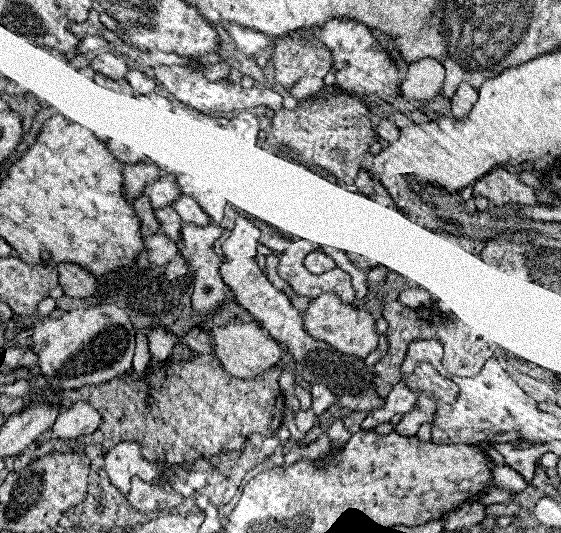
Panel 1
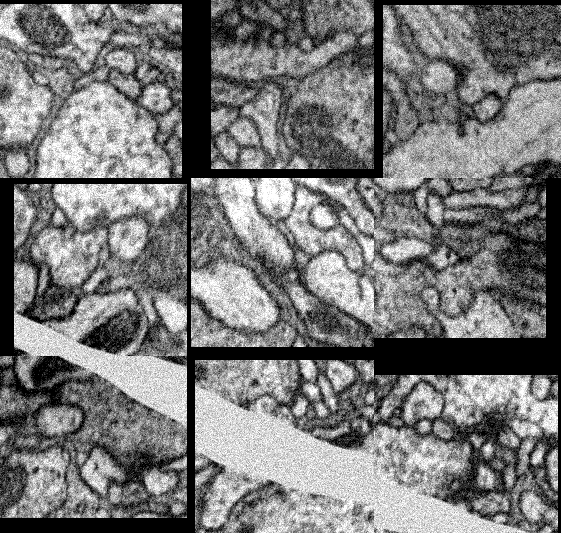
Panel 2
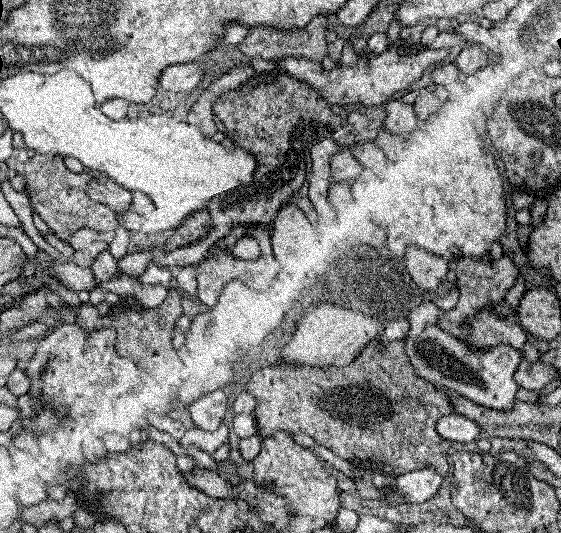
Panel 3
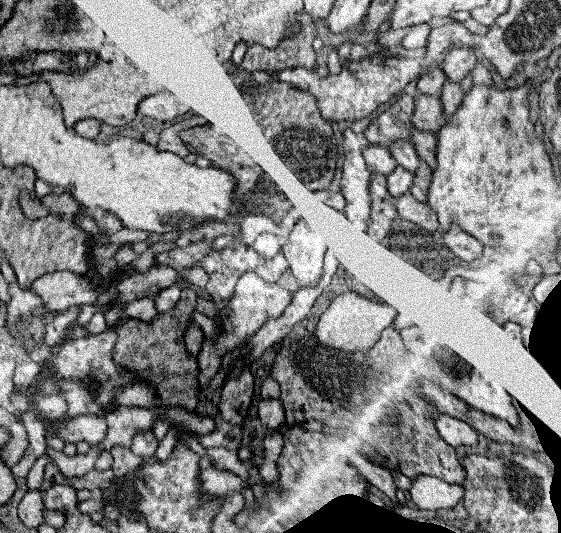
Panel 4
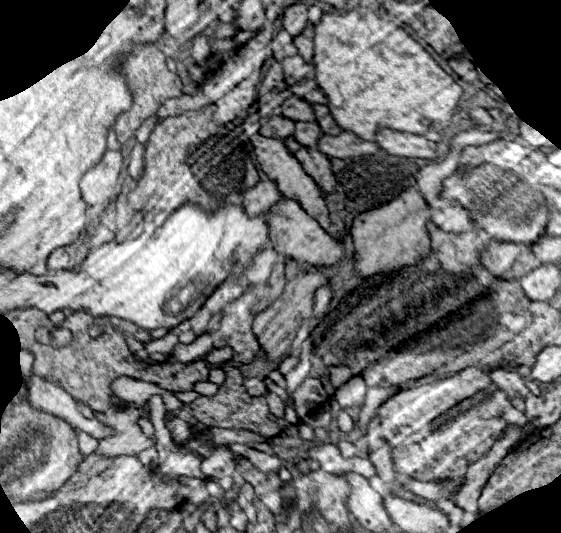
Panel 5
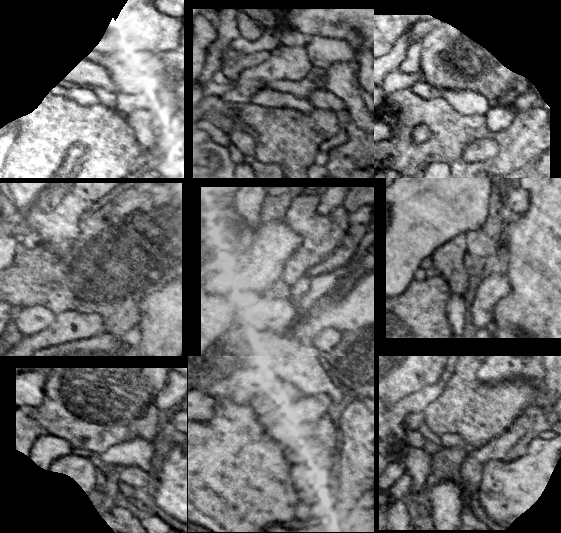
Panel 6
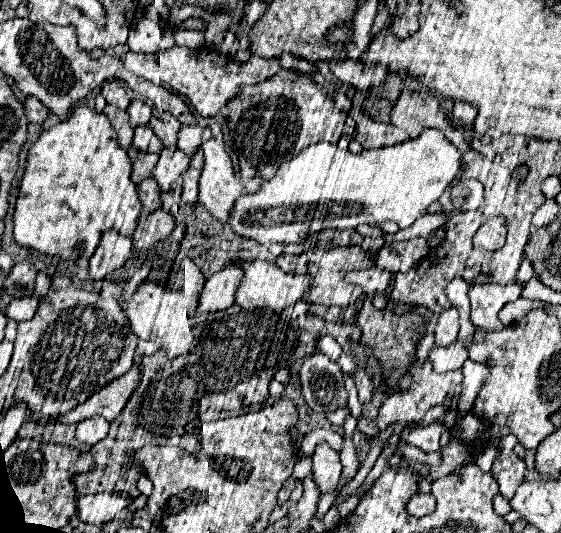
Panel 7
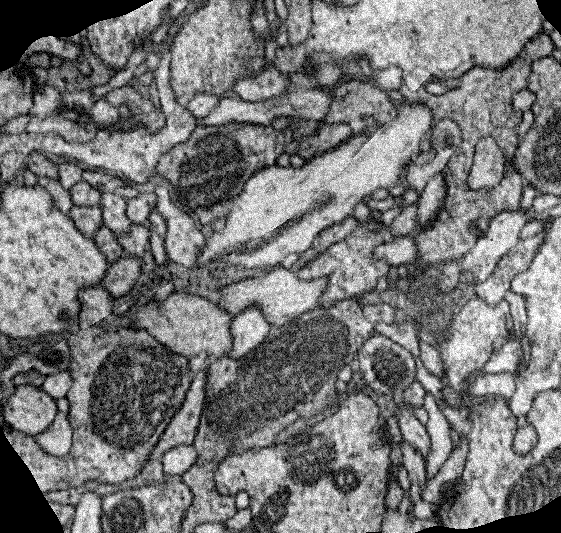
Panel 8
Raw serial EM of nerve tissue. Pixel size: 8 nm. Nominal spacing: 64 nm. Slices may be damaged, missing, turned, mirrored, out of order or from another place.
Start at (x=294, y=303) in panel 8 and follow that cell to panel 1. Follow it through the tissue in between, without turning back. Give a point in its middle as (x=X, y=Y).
(x=352, y=330)

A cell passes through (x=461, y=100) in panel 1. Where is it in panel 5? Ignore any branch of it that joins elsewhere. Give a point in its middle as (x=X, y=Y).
(x=58, y=260)

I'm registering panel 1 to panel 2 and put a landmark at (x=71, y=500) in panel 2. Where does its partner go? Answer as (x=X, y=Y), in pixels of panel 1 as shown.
(x=93, y=500)

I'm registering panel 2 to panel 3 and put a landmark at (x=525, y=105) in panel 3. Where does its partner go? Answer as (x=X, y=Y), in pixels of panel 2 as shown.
(x=7, y=78)

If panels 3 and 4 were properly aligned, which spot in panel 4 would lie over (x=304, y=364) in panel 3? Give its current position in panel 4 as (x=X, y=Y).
(x=320, y=352)

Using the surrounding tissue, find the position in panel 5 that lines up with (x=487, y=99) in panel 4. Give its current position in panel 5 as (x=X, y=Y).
(x=332, y=28)

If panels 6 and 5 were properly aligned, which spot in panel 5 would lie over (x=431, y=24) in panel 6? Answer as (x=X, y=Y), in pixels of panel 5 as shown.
(x=66, y=486)

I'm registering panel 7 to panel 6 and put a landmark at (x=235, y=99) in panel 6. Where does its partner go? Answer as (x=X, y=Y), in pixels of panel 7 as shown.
(x=388, y=407)

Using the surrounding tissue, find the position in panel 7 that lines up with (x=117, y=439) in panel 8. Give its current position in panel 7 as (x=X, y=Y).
(x=48, y=388)

